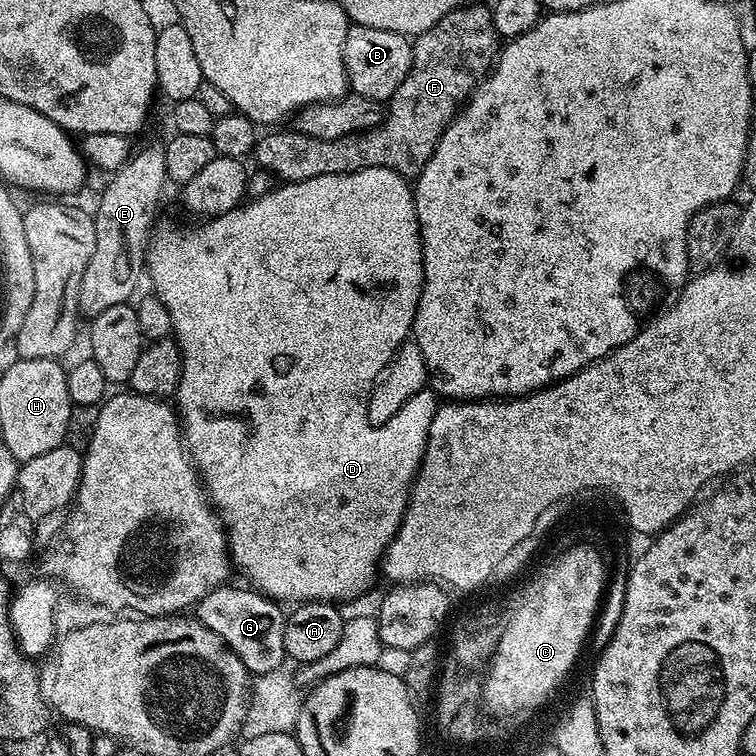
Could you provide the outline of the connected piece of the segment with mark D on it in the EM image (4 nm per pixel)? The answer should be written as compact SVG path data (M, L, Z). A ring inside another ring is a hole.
M363 168L363 169L362 169L362 170L358 170L358 171L357 171L357 172L343 172L343 173L342 173L342 174L326 174L326 175L325 175L325 176L323 176L323 177L322 177L322 178L306 178L306 179L305 179L305 180L303 180L303 181L302 181L302 182L294 182L294 183L293 183L293 184L290 184L290 183L287 183L287 182L284 182L284 183L281 183L281 184L280 184L280 185L279 185L279 186L276 186L276 187L273 187L273 189L272 189L272 191L271 191L271 192L267 192L267 193L266 193L266 194L262 194L262 198L258 198L258 199L257 199L257 200L248 200L248 201L247 201L247 202L241 202L241 203L239 203L239 204L237 204L237 205L236 205L236 207L235 207L235 208L232 208L232 209L231 209L231 210L229 210L229 212L227 212L227 213L226 213L226 214L222 214L222 215L221 215L221 216L213 216L213 217L211 217L211 218L208 218L208 219L205 219L205 220L204 220L204 221L203 221L203 222L200 222L200 223L197 223L197 224L200 224L200 225L198 225L198 226L197 226L197 228L175 228L175 226L174 226L174 225L172 225L172 224L164 224L164 225L162 225L162 226L161 226L161 228L160 228L160 225L159 225L159 227L157 227L157 228L156 228L156 229L155 229L155 231L153 231L153 233L152 233L152 235L151 235L151 237L150 237L150 239L149 239L149 241L148 241L148 255L147 255L147 257L146 257L146 276L147 276L147 279L149 279L149 278L150 278L150 279L152 279L152 284L153 284L153 286L154 286L154 287L156 287L156 288L153 288L153 289L154 289L154 294L155 294L155 296L156 296L156 297L158 297L158 299L159 299L159 300L160 300L160 301L162 301L162 302L163 302L163 303L164 303L164 305L165 305L165 306L166 306L166 310L170 310L170 318L171 318L171 319L172 319L172 336L173 336L173 337L174 337L174 339L175 339L175 341L176 341L176 345L178 345L178 346L179 346L179 348L180 348L180 381L179 381L179 382L178 382L178 386L177 386L177 387L176 387L176 395L175 395L175 397L174 397L174 404L175 404L175 407L176 407L176 408L177 408L177 409L178 409L178 419L179 419L179 422L180 422L180 427L181 427L181 429L182 429L182 439L183 439L183 441L184 441L184 447L185 447L185 448L187 448L187 450L188 450L188 454L189 454L189 457L190 457L190 459L191 459L191 461L192 461L192 463L193 463L193 464L195 464L195 465L196 465L196 471L197 471L197 472L199 472L199 473L200 473L200 479L201 479L201 481L202 481L202 483L203 483L203 485L204 485L204 491L205 491L205 492L207 492L207 493L208 493L208 495L209 495L209 497L210 497L210 499L211 499L211 501L212 501L212 507L213 507L213 509L215 509L215 511L216 511L216 512L217 512L217 513L219 513L219 515L220 515L220 516L221 516L221 517L224 517L224 518L229 518L229 517L228 517L228 516L232 516L232 524L231 524L231 520L230 520L230 527L229 527L229 528L228 528L228 529L227 529L227 534L228 534L228 551L229 551L229 553L230 553L230 560L231 560L231 563L232 563L232 564L233 564L233 565L234 565L234 568L235 568L235 571L236 571L236 568L237 568L237 570L238 570L238 571L240 571L240 572L241 572L241 574L242 574L242 575L244 575L244 576L245 576L245 578L246 578L246 579L248 579L248 580L249 580L249 581L248 581L248 580L245 580L245 581L247 581L247 583L248 583L248 584L249 584L249 585L251 585L251 587L252 587L252 588L253 588L253 589L255 589L255 591L257 591L257 592L261 592L261 594L263 594L263 595L264 595L264 596L268 596L268 597L270 597L270 598L271 598L271 600L274 600L274 601L277 601L277 602L285 602L285 601L284 601L284 600L296 600L296 601L292 601L292 602L311 602L311 601L313 601L313 600L322 600L322 601L325 601L325 602L341 602L341 601L340 601L340 600L352 600L352 599L354 599L354 598L355 598L355 596L360 596L360 595L362 595L362 594L363 594L363 592L364 592L364 591L366 591L366 590L367 590L367 588L368 588L368 587L370 587L370 586L371 586L371 584L372 584L372 579L374 579L374 578L375 578L375 576L376 576L376 572L377 572L377 576L378 576L378 569L379 569L379 568L380 568L380 567L381 567L381 564L382 564L382 561L383 561L383 558L384 558L384 550L385 550L385 548L387 548L387 546L388 546L388 543L390 543L390 542L391 542L391 541L392 541L392 537L393 537L393 536L395 536L395 535L396 535L396 531L397 531L397 530L398 530L398 529L400 529L400 523L402 523L402 522L403 522L403 521L404 521L404 511L406 511L406 510L407 510L407 508L408 508L408 497L409 497L409 495L410 495L410 493L411 493L411 490L412 490L412 483L413 483L413 482L415 482L415 481L416 481L416 472L417 472L417 471L418 471L418 469L419 469L419 468L420 468L420 464L421 464L421 462L422 462L422 461L424 461L424 451L425 451L425 450L426 450L426 442L427 442L427 441L428 441L428 435L429 435L429 434L430 434L430 422L431 422L431 421L432 421L432 419L433 419L433 418L434 418L434 414L435 414L435 413L436 413L436 409L437 409L437 407L438 407L438 400L437 400L437 397L436 397L436 396L435 396L435 395L433 395L433 393L432 393L432 392L431 392L431 391L428 391L428 390L423 390L423 391L420 391L420 392L418 392L418 393L416 393L416 394L414 394L414 396L413 396L413 397L411 397L411 398L410 398L410 399L409 399L409 401L408 401L408 402L406 402L406 404L405 404L405 405L404 405L404 406L402 406L402 408L401 408L401 409L400 409L400 410L398 410L398 414L395 414L395 416L393 416L393 417L392 417L392 418L390 418L390 420L389 420L389 421L388 421L388 422L386 422L386 424L385 424L385 425L384 425L384 426L383 426L383 428L375 428L375 427L374 427L374 426L372 426L372 425L371 425L371 424L370 424L370 422L368 422L368 421L367 421L367 403L368 403L368 402L370 402L370 400L371 400L371 394L372 394L372 390L373 390L373 388L375 388L375 386L376 386L376 385L377 385L377 383L378 383L378 377L379 377L379 376L380 376L380 375L381 375L381 373L383 373L383 372L384 372L384 371L385 371L385 369L386 369L386 368L388 368L388 366L389 366L389 365L390 365L390 363L391 363L391 362L392 362L392 360L393 360L393 357L394 357L394 356L395 356L395 355L396 355L396 352L397 352L397 351L398 351L398 350L399 350L399 348L400 348L400 347L402 347L402 346L403 346L403 344L405 344L405 341L407 341L407 340L408 340L408 339L409 339L409 336L410 336L410 333L411 333L411 331L412 331L412 323L413 323L413 322L414 322L414 314L415 314L415 313L416 313L416 311L417 311L417 310L418 310L418 302L419 302L419 301L420 301L420 295L421 295L421 294L422 294L422 286L423 286L423 285L424 285L424 255L423 255L423 254L422 254L422 246L421 246L421 245L420 245L420 223L419 223L419 222L418 222L418 214L417 214L417 213L416 213L416 197L415 197L415 195L414 195L414 188L413 188L413 185L412 185L412 184L411 184L411 183L409 183L409 181L408 181L408 180L407 180L407 179L405 179L405 177L402 177L402 176L400 176L400 175L398 175L398 173L397 173L397 172L395 172L395 171L394 171L394 170L390 170L390 169L389 169L389 168Z

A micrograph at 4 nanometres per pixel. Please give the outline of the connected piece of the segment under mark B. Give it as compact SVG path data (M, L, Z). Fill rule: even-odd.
M352 24L346 34L344 65L348 75L348 87L355 95L371 100L387 102L394 90L402 86L412 61L412 40L390 30L374 30L370 26Z

